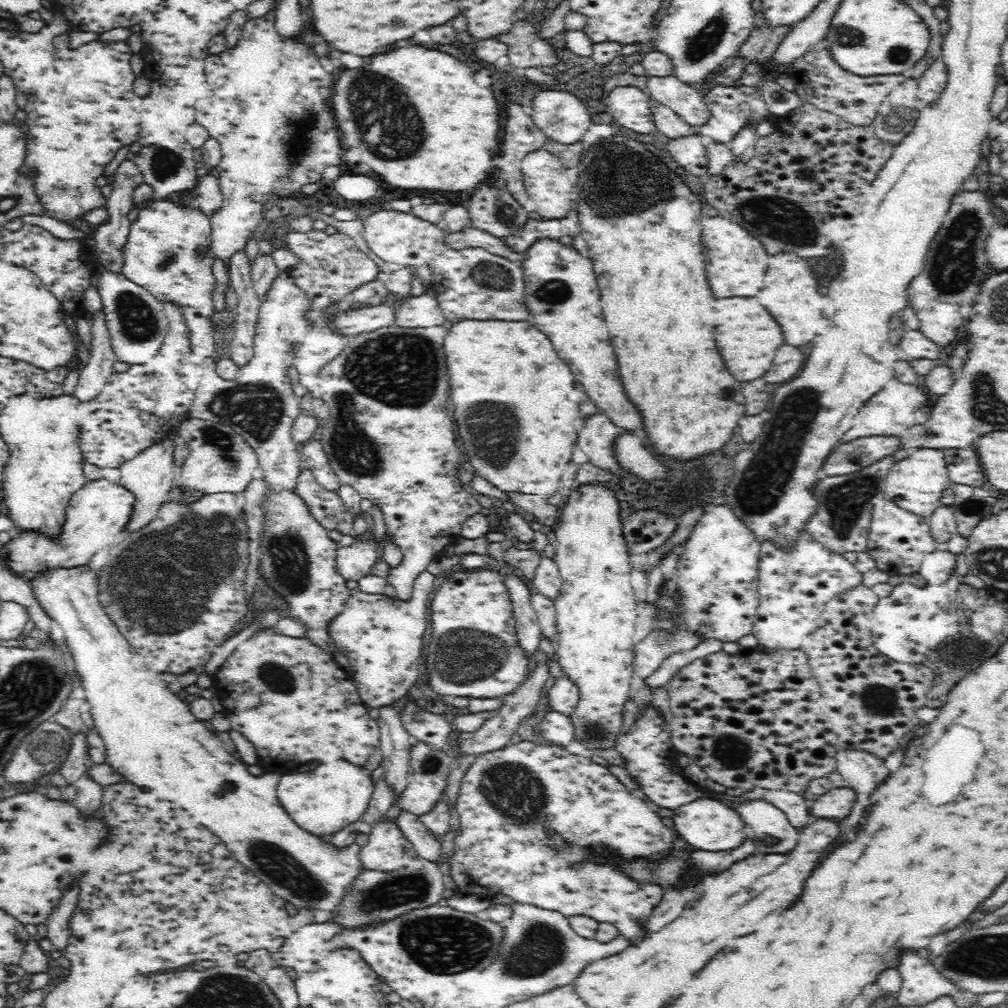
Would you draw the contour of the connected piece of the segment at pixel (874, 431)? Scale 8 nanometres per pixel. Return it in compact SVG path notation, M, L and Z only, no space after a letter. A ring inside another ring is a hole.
M892 380L871 396L854 415L850 430L842 436L842 443L862 437L892 437L914 424L926 422L932 402L919 385L907 385Z

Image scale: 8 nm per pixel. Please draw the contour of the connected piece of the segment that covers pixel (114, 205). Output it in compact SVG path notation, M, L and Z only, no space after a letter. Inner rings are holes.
M122 160L118 166L116 166L116 172L110 178L110 194L106 197L106 212L108 212L108 218L100 224L100 226L94 226L90 228L93 239L93 253L96 254L100 264L105 266L108 270L118 271L122 262L121 259L121 246L124 244L126 235L130 229L130 220L128 219L128 212L133 207L130 202L130 195L134 187L142 184L143 180L140 172L137 171L136 165L132 160Z

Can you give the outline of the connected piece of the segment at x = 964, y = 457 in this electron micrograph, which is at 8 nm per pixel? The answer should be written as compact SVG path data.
M944 448L942 449L947 478L959 486L980 488L986 482L982 467L974 449Z

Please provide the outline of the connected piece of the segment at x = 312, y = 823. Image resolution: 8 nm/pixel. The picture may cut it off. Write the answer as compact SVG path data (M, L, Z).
M334 758L334 762L326 762L326 764L320 760L312 761L316 763L312 771L285 773L284 770L284 773L280 773L278 782L271 793L276 796L279 805L296 826L314 836L322 837L358 820L376 783L373 781L370 770L358 766L358 762L350 762L350 758Z

